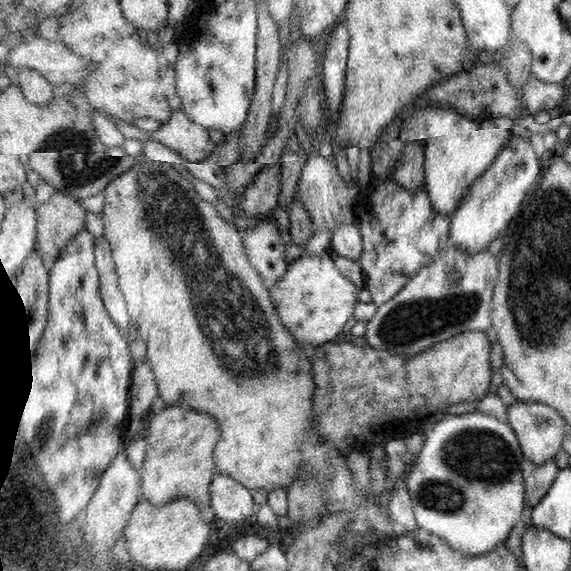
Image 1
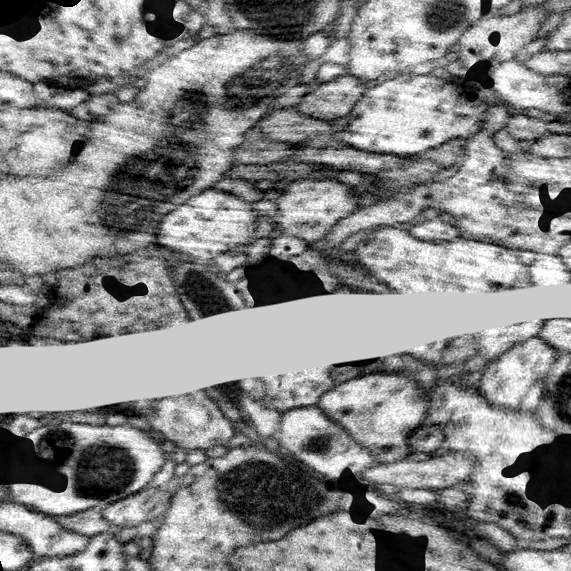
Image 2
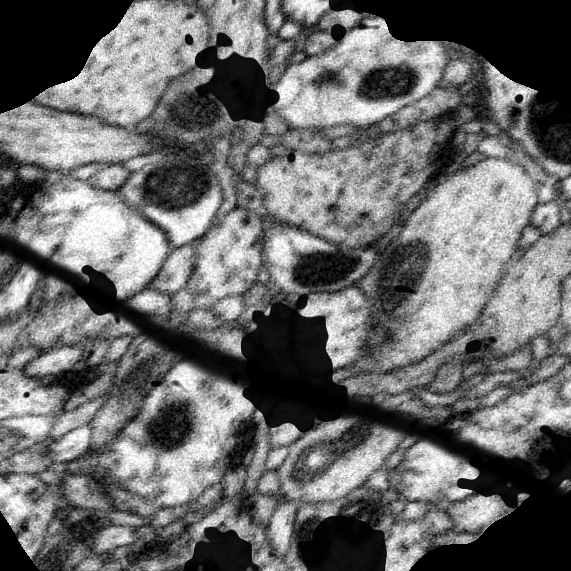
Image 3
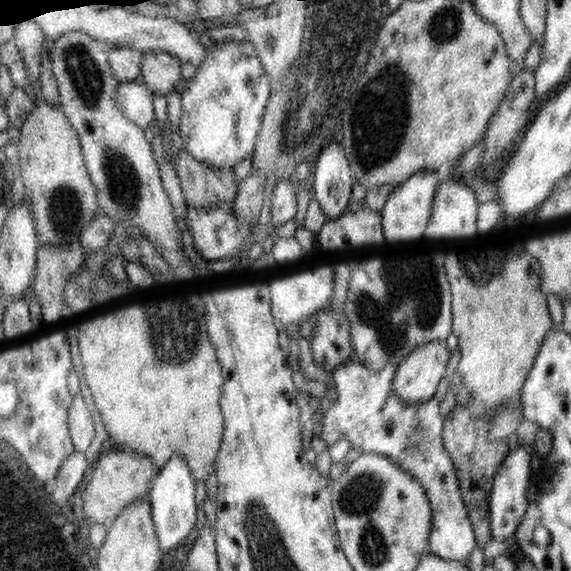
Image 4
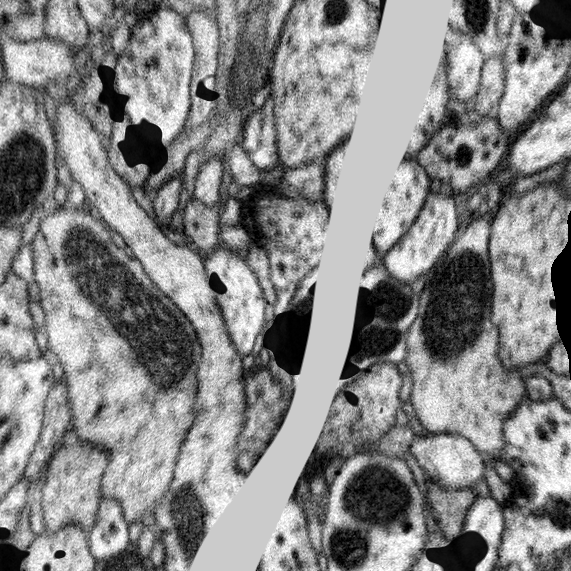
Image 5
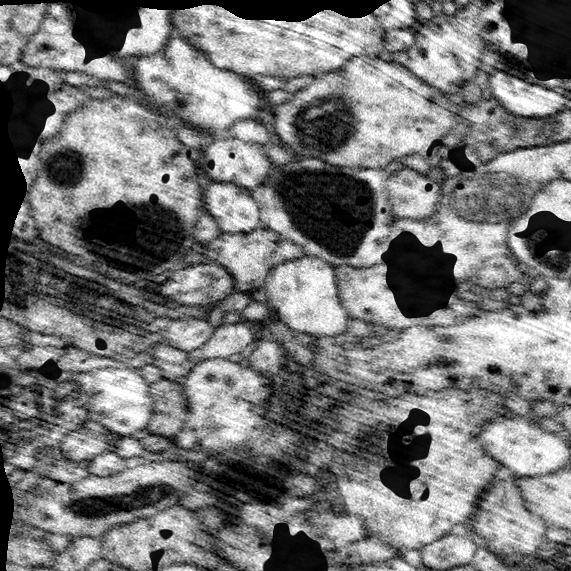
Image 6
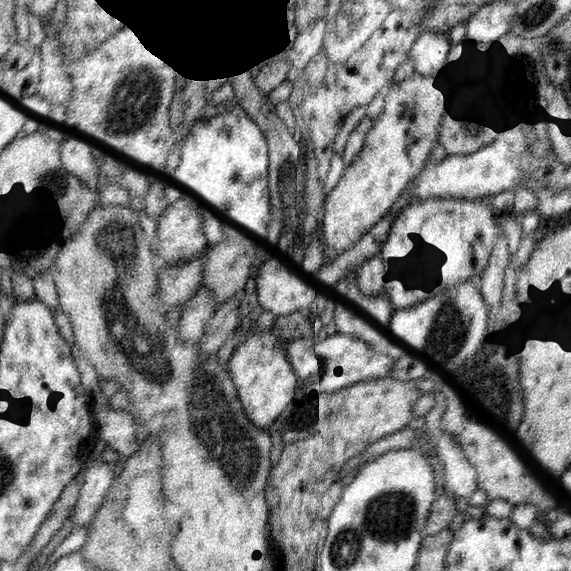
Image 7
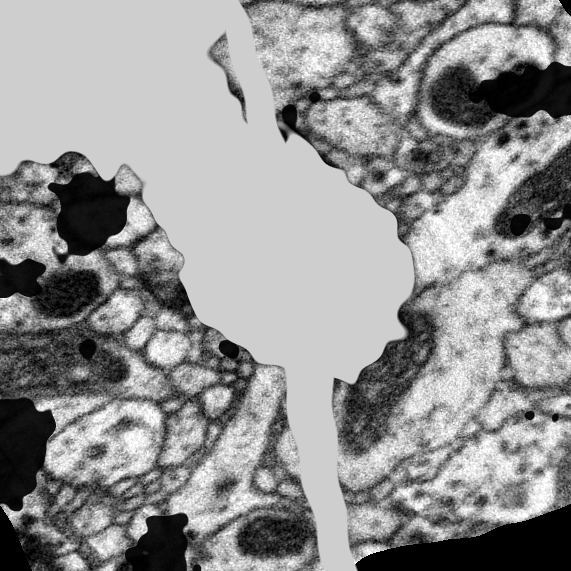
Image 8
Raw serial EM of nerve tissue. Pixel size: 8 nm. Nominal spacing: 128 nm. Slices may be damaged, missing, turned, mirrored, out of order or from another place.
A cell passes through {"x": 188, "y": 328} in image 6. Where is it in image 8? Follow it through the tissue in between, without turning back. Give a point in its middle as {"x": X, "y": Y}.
{"x": 167, "y": 348}

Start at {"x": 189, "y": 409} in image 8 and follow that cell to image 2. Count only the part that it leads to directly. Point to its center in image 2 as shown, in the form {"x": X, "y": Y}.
{"x": 334, "y": 100}

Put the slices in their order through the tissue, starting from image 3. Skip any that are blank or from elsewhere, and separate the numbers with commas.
3, 7, 2, 1, 5, 8, 4, 6

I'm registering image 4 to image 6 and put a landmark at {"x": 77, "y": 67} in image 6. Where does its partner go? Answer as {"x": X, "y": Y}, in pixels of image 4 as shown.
{"x": 555, "y": 23}

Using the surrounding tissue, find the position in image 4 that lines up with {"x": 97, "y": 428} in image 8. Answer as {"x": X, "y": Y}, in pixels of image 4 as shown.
{"x": 241, "y": 102}

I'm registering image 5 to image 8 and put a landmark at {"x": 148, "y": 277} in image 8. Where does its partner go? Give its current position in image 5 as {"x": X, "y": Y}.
{"x": 285, "y": 182}

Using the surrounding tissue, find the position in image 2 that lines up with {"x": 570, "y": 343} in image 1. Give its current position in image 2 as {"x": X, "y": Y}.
{"x": 237, "y": 522}

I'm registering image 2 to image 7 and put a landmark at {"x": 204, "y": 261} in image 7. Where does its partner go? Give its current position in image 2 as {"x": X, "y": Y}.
{"x": 290, "y": 129}

